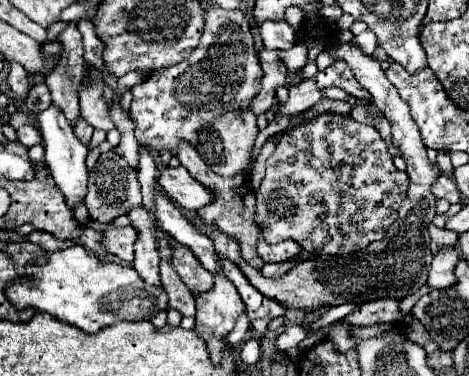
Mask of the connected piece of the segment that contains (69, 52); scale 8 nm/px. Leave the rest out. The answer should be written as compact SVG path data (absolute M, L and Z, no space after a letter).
M76 23L58 35L58 41L64 45L58 67L46 77L46 85L52 93L52 103L60 107L70 123L80 117L78 111L78 87L84 77L84 59L82 59L82 35Z

